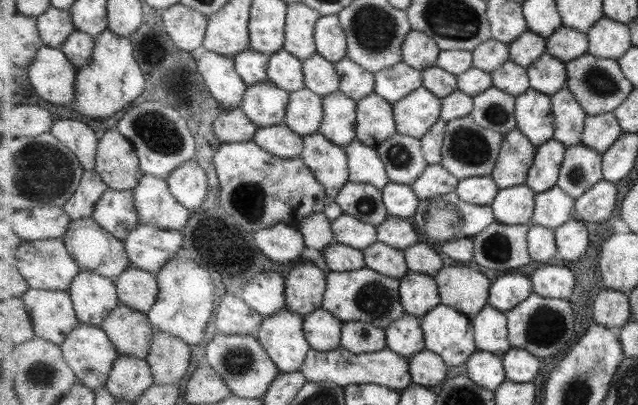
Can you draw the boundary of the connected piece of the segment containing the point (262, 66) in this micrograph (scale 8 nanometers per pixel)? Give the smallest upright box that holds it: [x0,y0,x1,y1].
[234,48,270,86]

